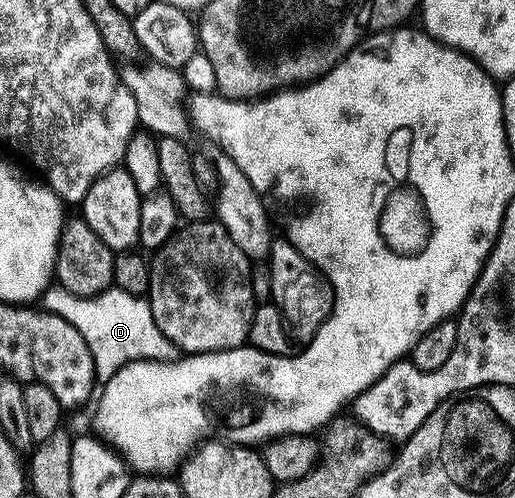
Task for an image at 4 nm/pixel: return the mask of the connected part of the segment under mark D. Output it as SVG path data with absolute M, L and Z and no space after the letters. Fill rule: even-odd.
M109 288L94 298L79 298L63 292L57 295L46 302L47 309L65 318L82 334L92 353L97 379L109 380L129 363L141 360L167 363L177 357L178 347L158 328L147 297L115 288Z

